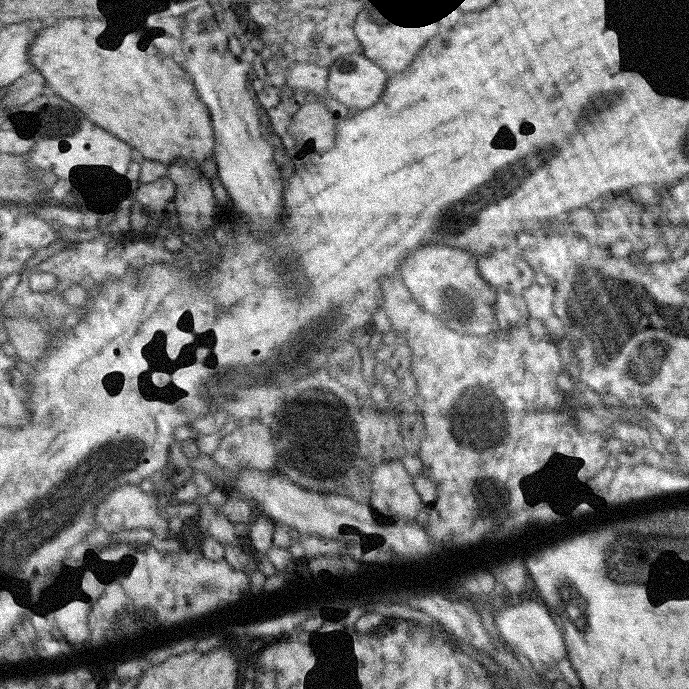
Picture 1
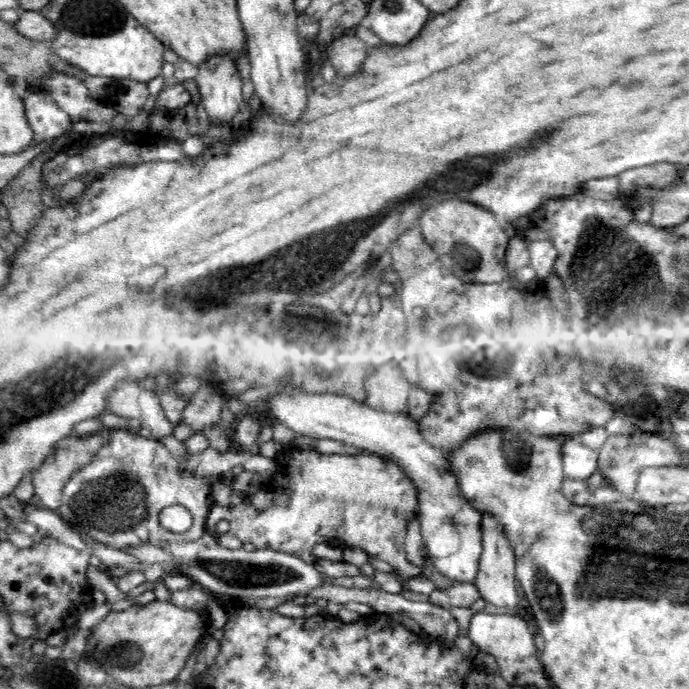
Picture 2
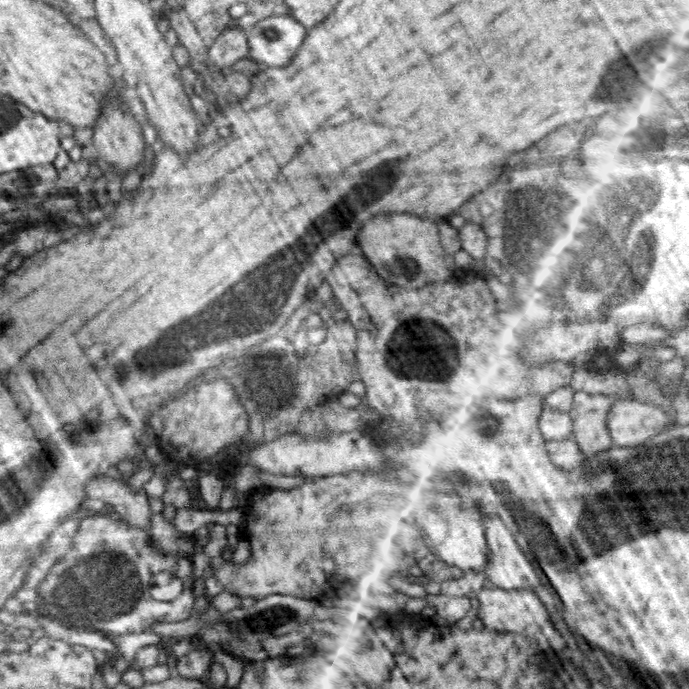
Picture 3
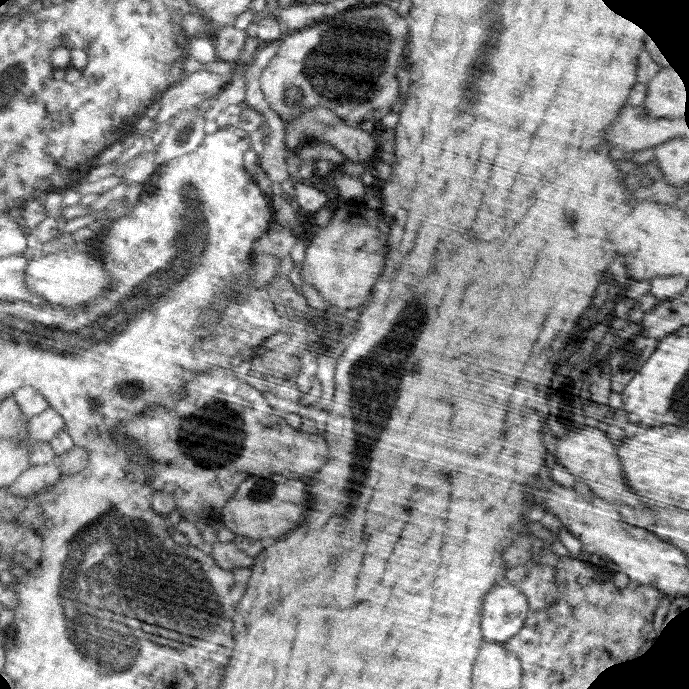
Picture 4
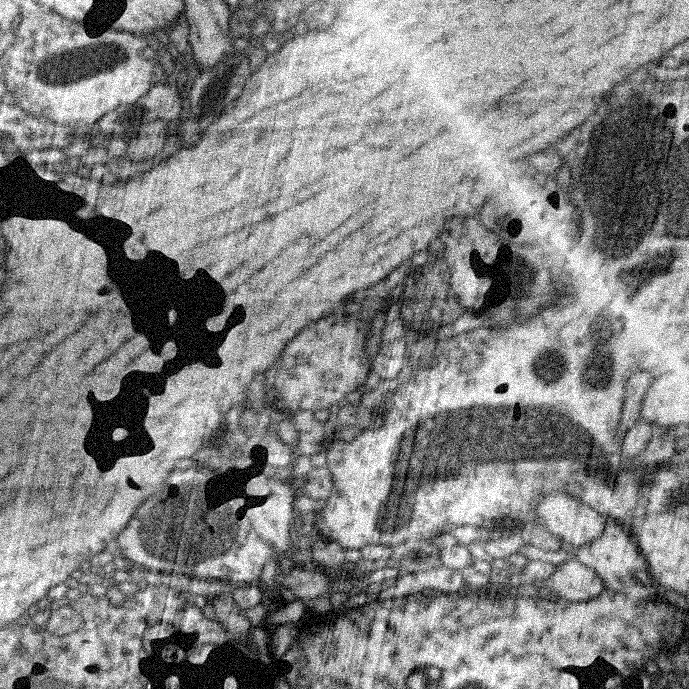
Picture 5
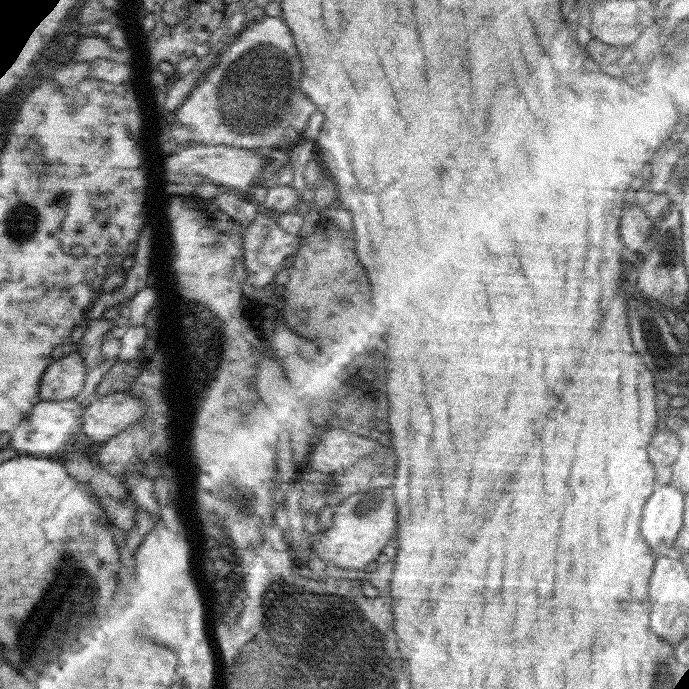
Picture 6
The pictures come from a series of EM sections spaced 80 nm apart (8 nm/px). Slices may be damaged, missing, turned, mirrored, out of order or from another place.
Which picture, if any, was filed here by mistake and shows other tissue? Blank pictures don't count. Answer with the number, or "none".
none

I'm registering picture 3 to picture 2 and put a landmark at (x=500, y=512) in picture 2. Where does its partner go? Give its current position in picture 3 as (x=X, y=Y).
(x=487, y=488)

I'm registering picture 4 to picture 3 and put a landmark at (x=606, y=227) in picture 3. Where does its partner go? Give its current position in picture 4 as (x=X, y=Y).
(x=118, y=618)

